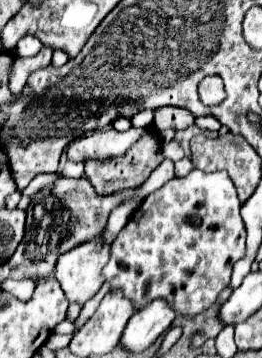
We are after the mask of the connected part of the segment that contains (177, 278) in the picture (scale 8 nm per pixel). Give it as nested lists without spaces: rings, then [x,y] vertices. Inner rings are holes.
[[[193,169],[185,177],[167,181],[141,201],[129,223],[111,243],[111,259],[103,267],[103,275],[111,285],[111,291],[121,291],[123,297],[133,303],[135,311],[161,297],[179,317],[195,317],[203,313],[217,301],[219,293],[231,279],[233,265],[245,255],[245,223],[239,215],[239,207],[241,201],[237,197],[237,189],[225,171],[205,173]]]

